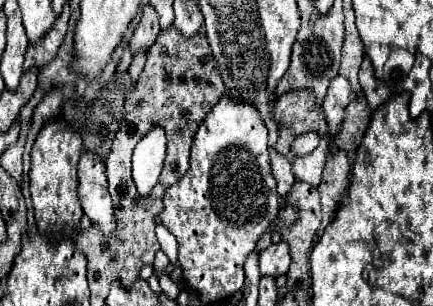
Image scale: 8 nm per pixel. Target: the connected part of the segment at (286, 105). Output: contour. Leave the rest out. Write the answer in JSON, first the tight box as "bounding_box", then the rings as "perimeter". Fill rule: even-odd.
{"bounding_box":[275,89,329,157],"perimeter":[[[293,89],[281,95],[275,103],[275,119],[281,129],[275,151],[285,157],[291,157],[291,143],[297,135],[317,133],[319,137],[325,137],[329,133],[325,113],[317,107],[317,99],[309,89]]]}

